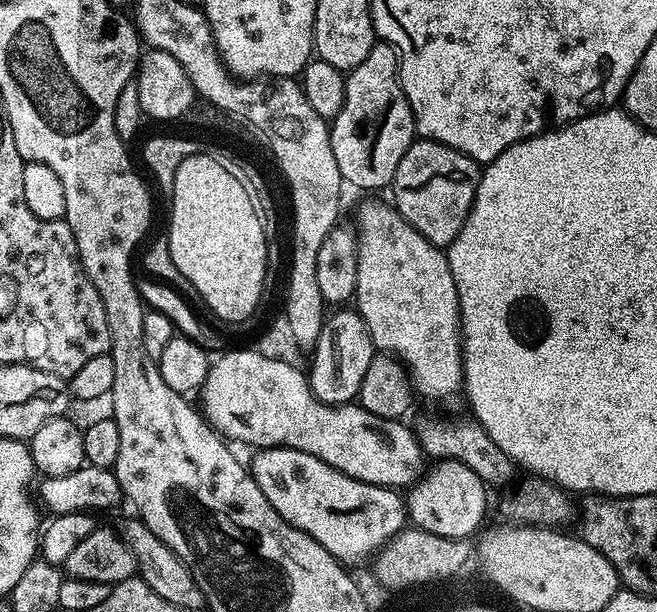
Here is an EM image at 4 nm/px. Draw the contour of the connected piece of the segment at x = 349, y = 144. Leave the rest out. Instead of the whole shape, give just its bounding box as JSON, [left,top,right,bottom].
[330,42,418,188]

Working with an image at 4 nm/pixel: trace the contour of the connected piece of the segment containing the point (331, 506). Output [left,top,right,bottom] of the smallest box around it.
[284,475,406,558]

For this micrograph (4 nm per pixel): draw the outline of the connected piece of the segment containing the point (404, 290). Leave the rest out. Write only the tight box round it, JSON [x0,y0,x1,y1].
[354,200,464,396]

